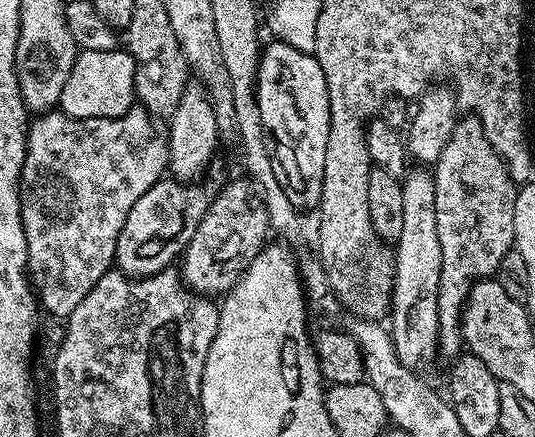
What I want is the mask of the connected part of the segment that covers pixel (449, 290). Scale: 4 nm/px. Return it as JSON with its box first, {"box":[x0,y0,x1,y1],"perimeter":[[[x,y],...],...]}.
{"box":[435,117,518,361],"perimeter":[[[465,117],[453,128],[451,137],[437,158],[435,181],[435,225],[439,229],[441,276],[439,277],[440,358],[452,361],[462,354],[461,313],[465,298],[478,279],[496,276],[503,257],[514,250],[515,197],[518,188],[496,149],[487,141],[481,121]]]}

